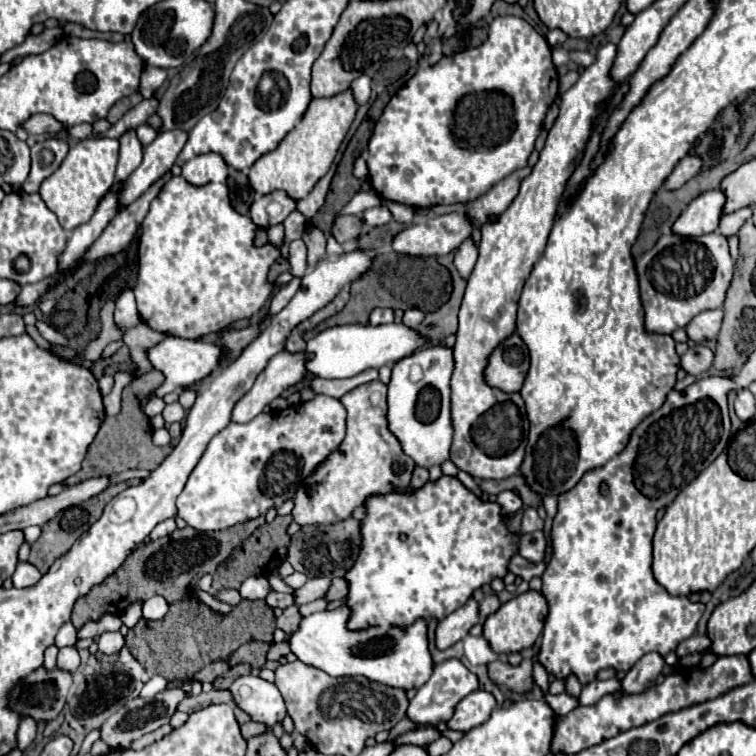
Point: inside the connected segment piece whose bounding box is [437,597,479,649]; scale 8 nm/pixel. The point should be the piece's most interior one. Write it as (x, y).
(455, 626)

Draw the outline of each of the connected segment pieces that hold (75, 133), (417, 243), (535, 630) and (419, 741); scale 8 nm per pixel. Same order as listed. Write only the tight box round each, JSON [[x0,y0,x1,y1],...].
[[67,123,93,141],[393,213,473,257],[483,591,547,653],[395,727,441,747]]

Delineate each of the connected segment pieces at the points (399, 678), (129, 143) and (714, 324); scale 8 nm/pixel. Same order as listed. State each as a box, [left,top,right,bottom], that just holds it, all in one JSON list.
[[287,605,433,689],[117,131,143,183],[687,309,723,343]]

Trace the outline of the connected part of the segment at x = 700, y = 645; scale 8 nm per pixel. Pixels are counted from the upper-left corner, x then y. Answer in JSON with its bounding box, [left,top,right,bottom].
[677,635,711,657]

